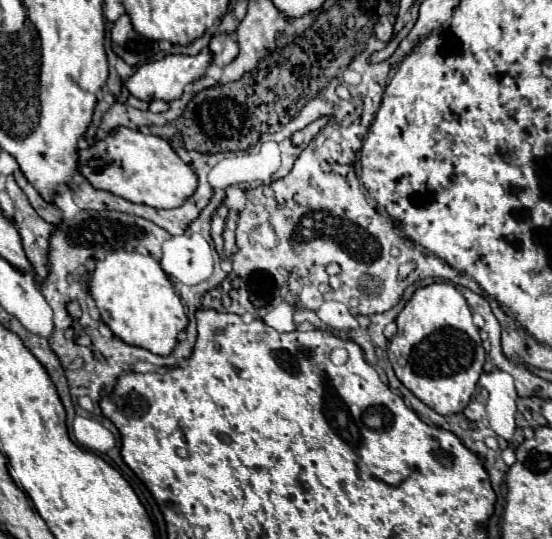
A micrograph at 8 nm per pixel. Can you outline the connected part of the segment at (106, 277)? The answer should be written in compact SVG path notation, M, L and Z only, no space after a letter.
M124 249L106 253L102 259L96 259L88 293L100 311L100 319L116 337L156 355L170 355L178 343L176 335L188 325L184 305L176 295L170 277L152 255Z

